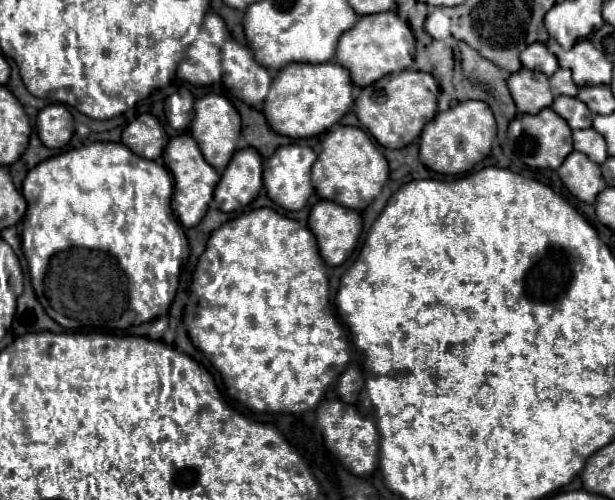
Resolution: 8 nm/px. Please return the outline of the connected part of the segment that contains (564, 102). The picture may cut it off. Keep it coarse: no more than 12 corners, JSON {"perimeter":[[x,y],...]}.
{"perimeter":[[556,97],[552,109],[572,129],[592,127],[590,109],[576,97]]}

